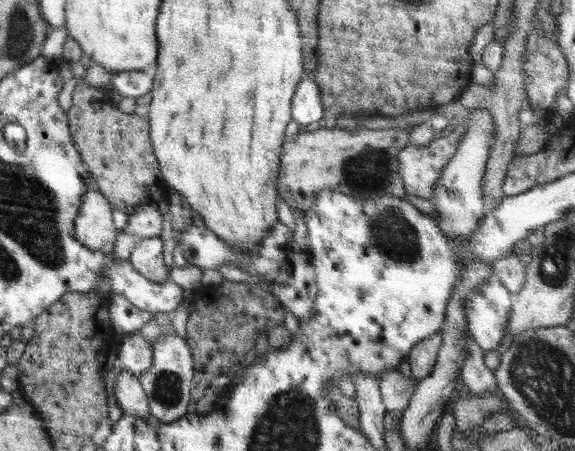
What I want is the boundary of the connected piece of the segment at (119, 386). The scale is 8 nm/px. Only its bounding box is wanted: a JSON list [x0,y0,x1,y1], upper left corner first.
[114,371,150,419]

